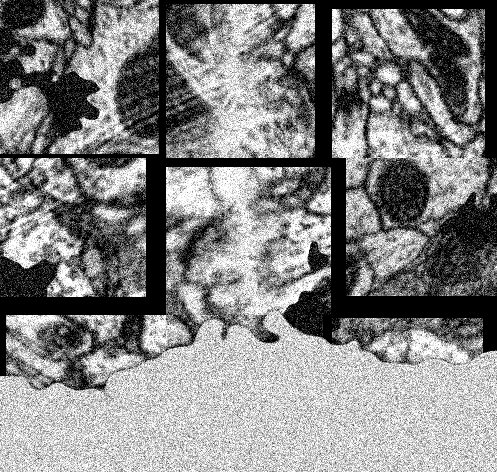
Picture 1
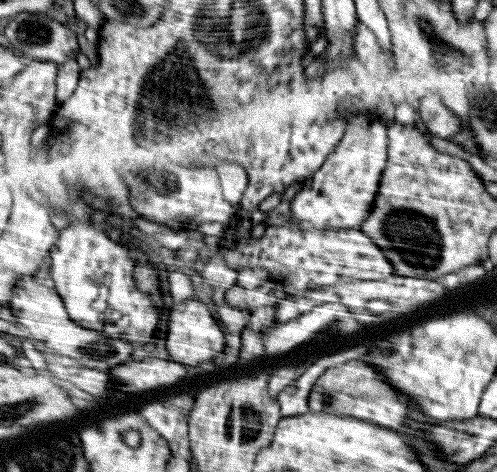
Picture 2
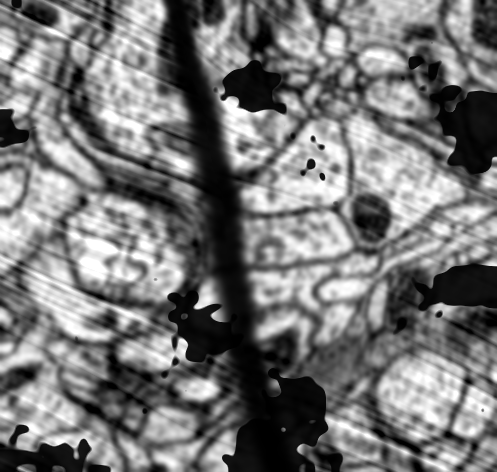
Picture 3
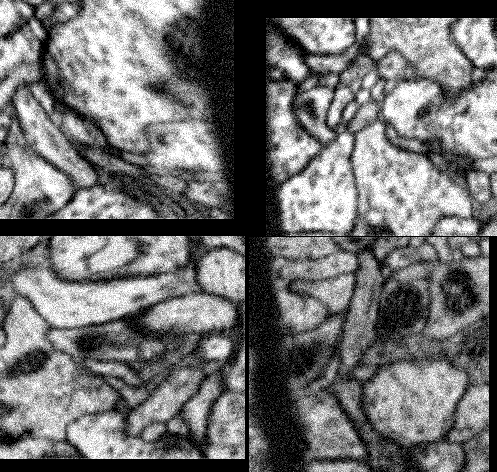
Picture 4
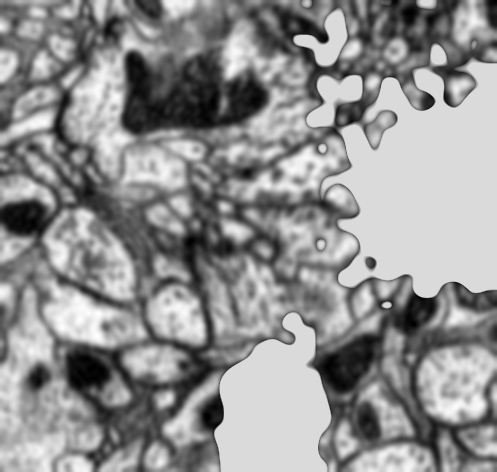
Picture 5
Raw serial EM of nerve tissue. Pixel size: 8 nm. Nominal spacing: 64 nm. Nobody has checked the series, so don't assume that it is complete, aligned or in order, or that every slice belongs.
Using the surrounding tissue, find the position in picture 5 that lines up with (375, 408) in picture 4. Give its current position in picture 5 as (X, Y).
(418, 392)

